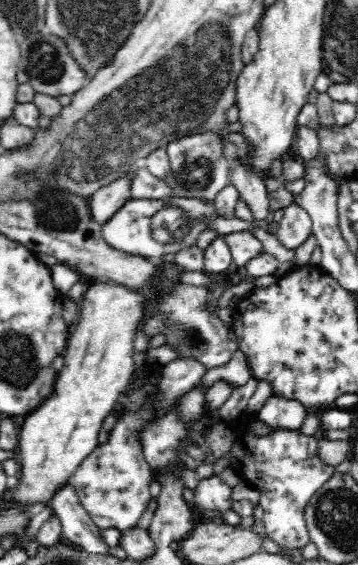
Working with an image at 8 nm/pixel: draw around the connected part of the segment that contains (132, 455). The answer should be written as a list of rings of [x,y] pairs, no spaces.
[[[142,414],[142,416],[128,415],[118,415],[115,425],[111,428],[109,432],[109,438],[105,443],[99,443],[96,449],[93,450],[93,453],[89,457],[86,457],[82,464],[76,469],[74,476],[70,480],[70,484],[73,486],[74,493],[78,496],[82,507],[88,511],[90,518],[96,523],[96,526],[99,526],[100,529],[113,528],[115,531],[120,533],[134,528],[137,526],[138,521],[142,518],[142,515],[147,511],[147,508],[150,507],[151,502],[154,500],[150,495],[150,484],[152,484],[153,476],[150,472],[150,465],[147,464],[146,459],[143,457],[142,449],[140,449],[140,444],[138,442],[138,426],[142,426],[142,417],[146,415],[147,419],[149,414]]]

